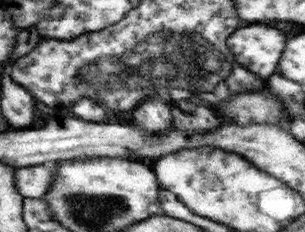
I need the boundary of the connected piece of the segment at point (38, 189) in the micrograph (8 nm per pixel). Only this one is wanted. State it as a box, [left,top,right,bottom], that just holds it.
[16,164,55,198]

